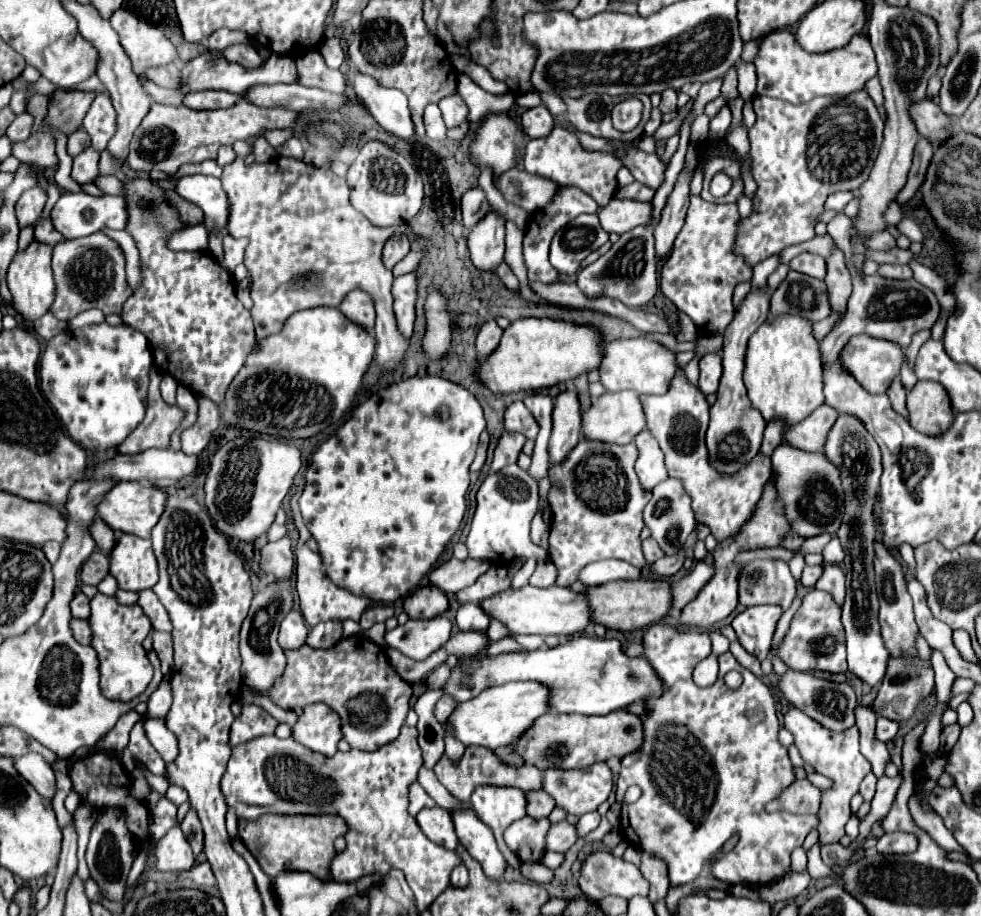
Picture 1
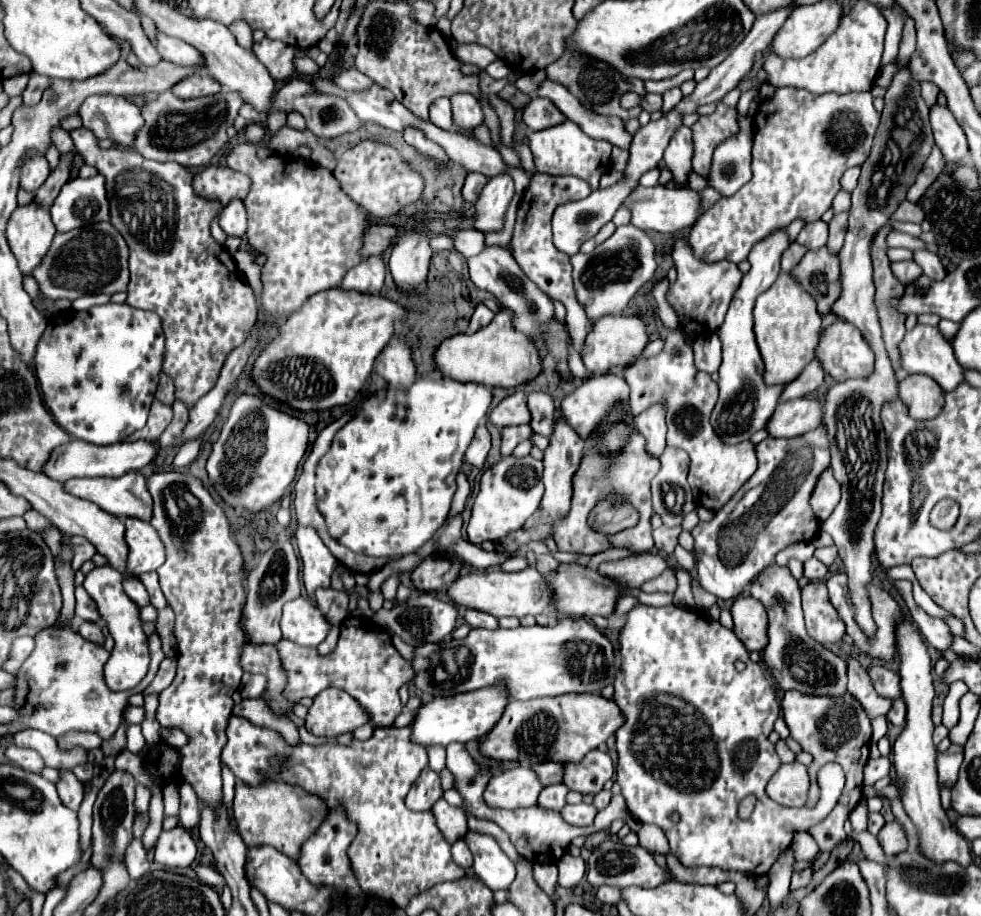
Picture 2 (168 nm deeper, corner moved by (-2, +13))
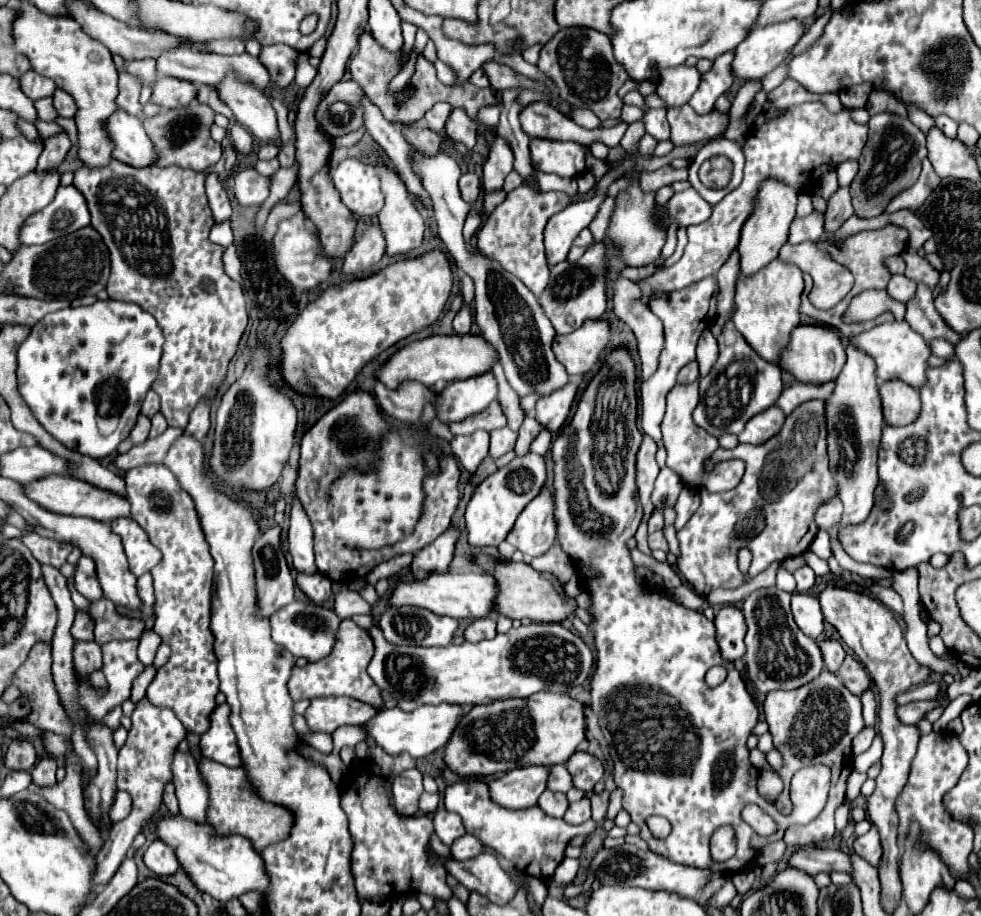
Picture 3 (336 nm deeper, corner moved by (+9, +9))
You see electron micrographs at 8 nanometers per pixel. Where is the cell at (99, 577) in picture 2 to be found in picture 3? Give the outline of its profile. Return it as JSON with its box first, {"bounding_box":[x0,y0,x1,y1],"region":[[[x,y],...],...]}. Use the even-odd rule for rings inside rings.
{"bounding_box":[74,555,104,601],"region":[[[82,555],[82,559],[76,565],[76,575],[74,575],[74,587],[78,593],[82,593],[88,601],[100,601],[104,597],[102,587],[96,579],[96,571],[94,571],[94,561],[86,559]]]}

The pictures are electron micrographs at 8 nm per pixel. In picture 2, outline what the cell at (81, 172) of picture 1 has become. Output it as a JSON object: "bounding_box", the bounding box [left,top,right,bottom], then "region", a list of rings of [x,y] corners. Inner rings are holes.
{"bounding_box":[69,127,257,409],"region":[[[85,127],[69,131],[75,151],[79,151],[87,165],[95,167],[105,177],[109,195],[109,215],[113,227],[123,235],[129,245],[129,271],[127,303],[139,309],[151,309],[163,319],[163,333],[167,339],[167,353],[163,371],[173,379],[175,397],[193,409],[193,403],[213,389],[217,375],[233,347],[239,347],[249,329],[257,321],[257,305],[253,289],[241,281],[239,269],[227,249],[211,237],[209,223],[217,215],[217,203],[201,199],[193,191],[193,173],[179,163],[159,163],[141,157],[133,149],[101,149],[97,137]]]}

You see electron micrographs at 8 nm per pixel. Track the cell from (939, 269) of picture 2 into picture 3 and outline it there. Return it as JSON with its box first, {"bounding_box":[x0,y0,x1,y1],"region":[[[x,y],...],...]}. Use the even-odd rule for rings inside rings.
{"bounding_box":[906,283,960,343],"region":[[[918,283],[914,299],[910,303],[906,303],[908,325],[914,327],[914,331],[918,331],[926,341],[944,337],[950,343],[958,343],[960,333],[950,331],[950,327],[946,327],[946,323],[942,321],[938,311],[934,311],[932,299],[934,299],[932,289],[926,283]]]}

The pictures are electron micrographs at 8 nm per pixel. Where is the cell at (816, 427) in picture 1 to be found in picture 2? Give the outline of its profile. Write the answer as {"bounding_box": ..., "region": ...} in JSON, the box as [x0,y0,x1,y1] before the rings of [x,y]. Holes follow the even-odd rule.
{"bounding_box":[767,399,821,437],"region":[[[791,399],[779,403],[775,415],[767,423],[771,437],[797,437],[821,425],[821,401],[819,399]]]}

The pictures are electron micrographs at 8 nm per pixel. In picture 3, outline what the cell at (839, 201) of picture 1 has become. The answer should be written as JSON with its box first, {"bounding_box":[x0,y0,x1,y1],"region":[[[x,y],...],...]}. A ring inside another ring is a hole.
{"bounding_box":[838,161,858,187],"region":[[[846,161],[846,163],[840,163],[838,165],[838,183],[840,183],[840,187],[848,187],[850,183],[852,183],[852,179],[854,179],[854,175],[858,173],[858,161]]]}

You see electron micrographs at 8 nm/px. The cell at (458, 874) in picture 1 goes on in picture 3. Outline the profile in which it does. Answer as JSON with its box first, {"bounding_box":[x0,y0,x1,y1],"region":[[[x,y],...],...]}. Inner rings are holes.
{"bounding_box":[452,835,484,861],"region":[[[462,835],[458,837],[452,847],[452,859],[458,859],[458,861],[466,861],[466,859],[472,859],[476,855],[480,855],[484,849],[482,849],[482,843],[470,835]]]}

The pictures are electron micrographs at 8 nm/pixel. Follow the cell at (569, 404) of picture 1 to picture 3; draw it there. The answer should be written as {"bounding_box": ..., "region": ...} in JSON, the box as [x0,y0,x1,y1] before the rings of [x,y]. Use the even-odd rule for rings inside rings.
{"bounding_box":[506,485,556,557],"region":[[[544,485],[540,495],[532,499],[526,505],[526,509],[518,515],[516,525],[508,533],[506,541],[520,549],[524,555],[538,557],[552,547],[554,539],[556,539],[554,493],[548,485]]]}

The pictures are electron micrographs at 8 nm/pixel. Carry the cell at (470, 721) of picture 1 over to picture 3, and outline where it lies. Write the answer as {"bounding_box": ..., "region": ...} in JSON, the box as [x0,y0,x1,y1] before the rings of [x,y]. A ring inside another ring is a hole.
{"bounding_box":[366,703,466,759],"region":[[[456,703],[422,705],[410,713],[404,713],[398,707],[394,707],[394,709],[382,709],[374,719],[370,719],[370,723],[366,723],[366,729],[368,729],[368,737],[372,737],[390,755],[398,755],[406,751],[418,759],[418,757],[426,757],[434,753],[436,749],[444,747],[450,741],[454,729],[458,727],[464,715],[466,715],[464,707]]]}

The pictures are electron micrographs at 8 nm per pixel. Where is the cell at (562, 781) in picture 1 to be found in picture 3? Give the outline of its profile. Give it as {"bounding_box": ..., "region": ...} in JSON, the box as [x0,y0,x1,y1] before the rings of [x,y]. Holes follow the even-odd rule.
{"bounding_box":[566,753,604,791],"region":[[[574,753],[566,763],[568,773],[572,775],[574,787],[580,791],[592,791],[592,787],[602,779],[604,765],[598,757],[590,753]]]}

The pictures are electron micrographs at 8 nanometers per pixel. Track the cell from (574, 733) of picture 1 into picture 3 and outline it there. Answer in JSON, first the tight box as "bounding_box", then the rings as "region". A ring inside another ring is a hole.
{"bounding_box":[446,693,586,775],"region":[[[538,693],[526,699],[472,707],[446,745],[446,765],[462,775],[494,775],[528,765],[552,767],[566,763],[586,739],[584,705],[566,693]]]}

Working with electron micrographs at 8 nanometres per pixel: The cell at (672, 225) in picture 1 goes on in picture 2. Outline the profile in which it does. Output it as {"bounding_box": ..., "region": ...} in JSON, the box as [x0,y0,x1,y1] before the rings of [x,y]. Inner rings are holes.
{"bounding_box":[665,125,693,185],"region":[[[681,125],[671,137],[669,147],[665,149],[665,165],[673,173],[673,181],[679,185],[687,185],[687,173],[691,171],[691,159],[693,159],[693,139],[691,129]]]}

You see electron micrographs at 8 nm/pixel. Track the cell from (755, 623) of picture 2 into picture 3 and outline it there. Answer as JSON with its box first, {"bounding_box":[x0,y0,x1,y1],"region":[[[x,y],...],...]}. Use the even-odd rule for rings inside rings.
{"bounding_box":[714,605,746,661],"region":[[[724,605],[714,619],[718,645],[722,651],[722,657],[726,661],[736,661],[746,655],[746,619],[742,615],[742,609],[734,605]]]}

